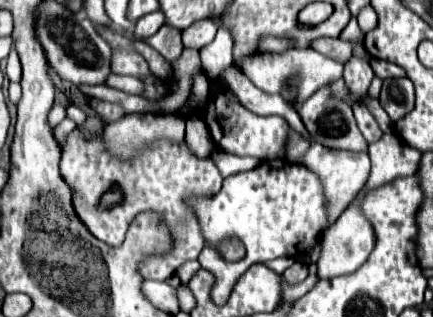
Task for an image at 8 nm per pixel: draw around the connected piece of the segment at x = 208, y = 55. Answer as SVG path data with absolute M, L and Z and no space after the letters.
M218 29L214 41L200 49L202 71L210 81L218 81L224 69L232 65L232 37L228 29Z

